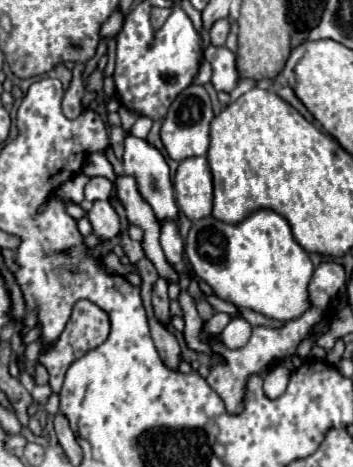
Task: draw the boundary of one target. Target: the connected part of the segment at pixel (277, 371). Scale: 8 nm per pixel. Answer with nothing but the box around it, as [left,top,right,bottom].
[263,366,291,398]

